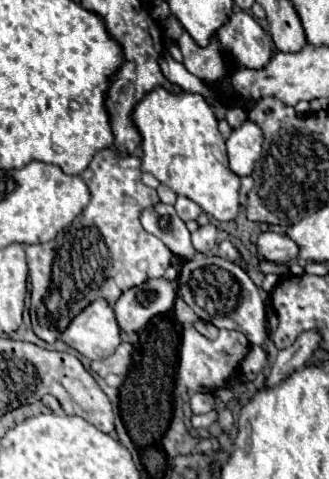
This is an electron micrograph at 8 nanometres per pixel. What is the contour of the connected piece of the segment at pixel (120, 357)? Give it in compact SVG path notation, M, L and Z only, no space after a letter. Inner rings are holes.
M120 343L120 347L106 359L92 361L92 371L96 371L100 377L106 377L108 373L116 375L126 375L128 373L128 363L130 363L130 353L132 345L130 343Z

